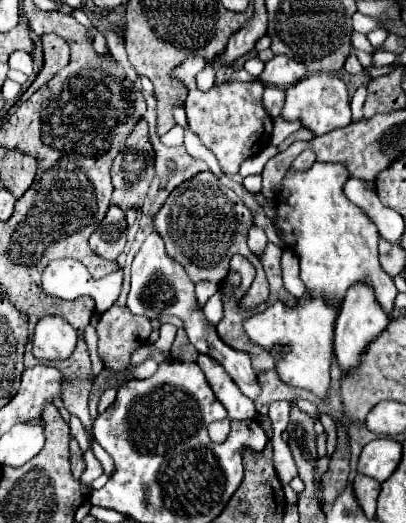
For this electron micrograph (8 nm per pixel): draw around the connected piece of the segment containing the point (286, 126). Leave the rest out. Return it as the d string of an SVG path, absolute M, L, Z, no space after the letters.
M281 116L275 118L275 130L273 130L273 134L271 134L271 144L279 146L279 144L289 136L289 134L293 134L293 132L299 130L299 128L301 128L301 124L287 122L287 120L283 120Z

